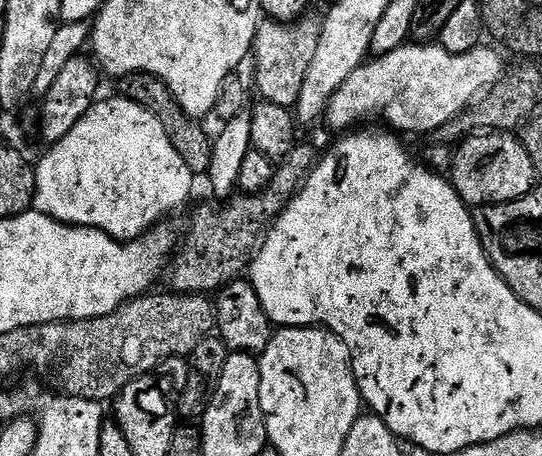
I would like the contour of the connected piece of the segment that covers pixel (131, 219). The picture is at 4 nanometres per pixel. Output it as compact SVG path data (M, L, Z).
M117 94L113 100L97 99L96 105L80 119L78 126L74 126L74 130L70 130L70 134L66 134L66 138L55 141L49 148L52 149L41 158L40 165L37 163L34 168L36 193L32 195L32 208L63 224L72 224L76 228L96 228L100 232L110 234L116 240L125 242L137 240L149 228L161 223L160 216L174 211L175 208L182 207L187 202L188 195L192 192L194 174L188 169L186 162L182 162L182 154L178 154L178 150L172 139L166 134L166 130L162 130L162 122L158 122L158 118L154 118L154 114L150 114L150 110L138 106L138 102L129 100L120 94Z

